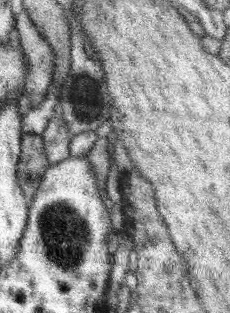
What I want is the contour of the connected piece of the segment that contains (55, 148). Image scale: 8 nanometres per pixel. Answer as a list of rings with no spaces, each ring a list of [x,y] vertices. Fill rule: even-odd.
[[[60,110],[56,111],[49,120],[49,125],[41,136],[47,164],[55,165],[70,157],[69,142],[72,136],[69,134],[67,122],[63,120]]]

